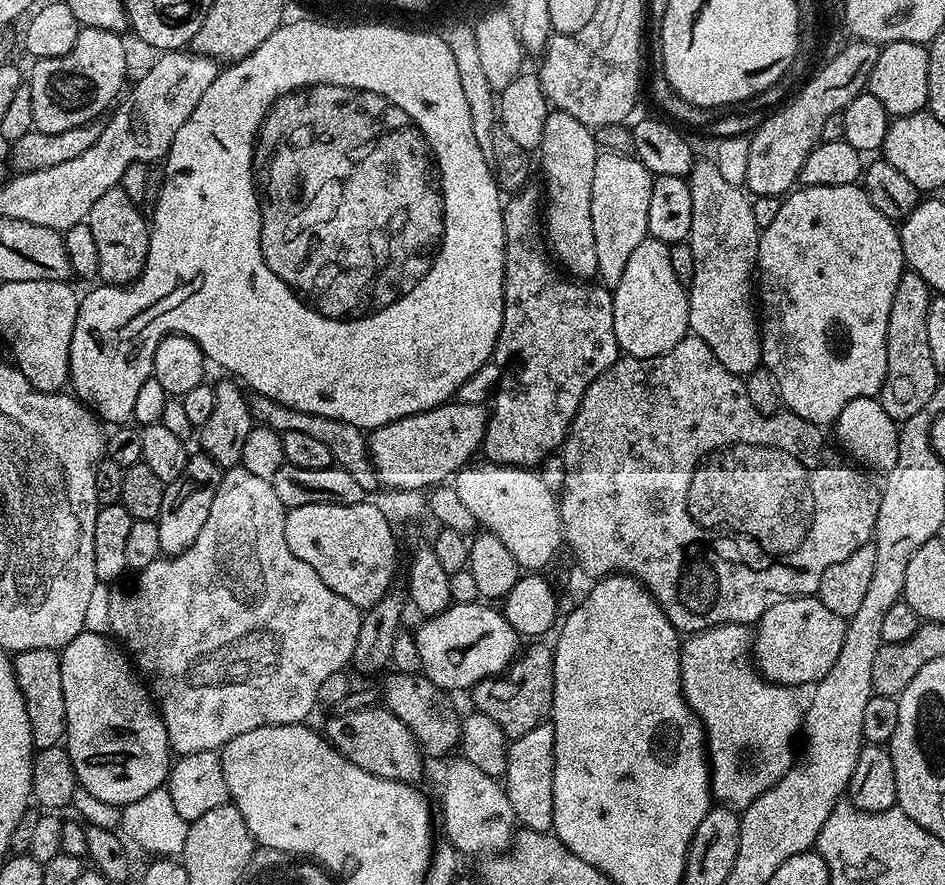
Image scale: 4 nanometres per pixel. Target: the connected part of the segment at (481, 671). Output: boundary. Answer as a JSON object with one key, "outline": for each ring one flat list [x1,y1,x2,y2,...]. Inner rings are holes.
{"outline":[[484,602,453,604,442,614,427,617,424,625,415,630,423,675,441,690,471,690,478,682,503,672,516,659,521,637,517,636,510,622,506,622,503,611,496,609,495,612,492,608,495,607]]}

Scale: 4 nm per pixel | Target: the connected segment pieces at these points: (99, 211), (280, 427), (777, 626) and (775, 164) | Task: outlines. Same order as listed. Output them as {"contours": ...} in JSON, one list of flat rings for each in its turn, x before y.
{"contours":[[[122,187,106,190,94,206,90,206,87,224,94,242,98,245,98,276,105,284,127,286,136,281,142,274,148,257,149,221,140,213,141,205,126,194]],[[253,395,248,405,252,411,252,419,257,425,273,428,281,434,290,430,299,430,301,434,311,434,318,442,326,442,326,450,330,450,335,467,346,470,362,486,365,494,372,494,378,488,376,471,369,459,369,450,365,433,358,426,350,426,350,422,342,422,334,418,322,418,322,414,306,414,302,410,294,410,290,406,282,406,265,396]],[[789,596,786,600,779,600,760,616,755,625,754,639,750,644,755,667,773,684,815,685,832,669,841,653,845,627,845,617,834,614,834,610,826,610,816,596]],[[870,40,850,42,836,58,823,65,825,68,817,76,812,76,805,82,800,93,797,91,791,99,763,117,748,141,750,162,743,187,753,197,783,197,793,191,806,158,821,143,820,135,826,118,843,113,849,102,859,92,867,89,868,79,874,70,874,62,878,62,879,53,880,48]]]}

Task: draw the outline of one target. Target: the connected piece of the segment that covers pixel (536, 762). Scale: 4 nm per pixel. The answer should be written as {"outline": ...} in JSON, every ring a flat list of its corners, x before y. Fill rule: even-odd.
{"outline":[[551,723,534,726,527,734,515,737,508,745,508,761,502,787,510,798,516,823,530,832,552,832,554,822,554,730]]}

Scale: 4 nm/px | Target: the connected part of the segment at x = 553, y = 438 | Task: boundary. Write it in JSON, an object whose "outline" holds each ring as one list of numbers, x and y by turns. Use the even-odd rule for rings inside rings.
{"outline":[[525,186,518,192,513,192,503,201,502,230,504,231,504,313,502,314,502,326,496,339,496,351,494,362,500,367,500,384,496,387,494,403,490,408,488,425,484,431,482,452,491,463,505,464,511,468,535,469,543,465,547,458,551,457,563,445,568,437,568,428,576,416,578,406,594,378,602,374,621,355,620,347,614,334,614,306,612,305,612,292,599,282,577,282,567,275,562,274,555,259,550,255,548,241,544,234,542,223,542,192,539,187]]}

